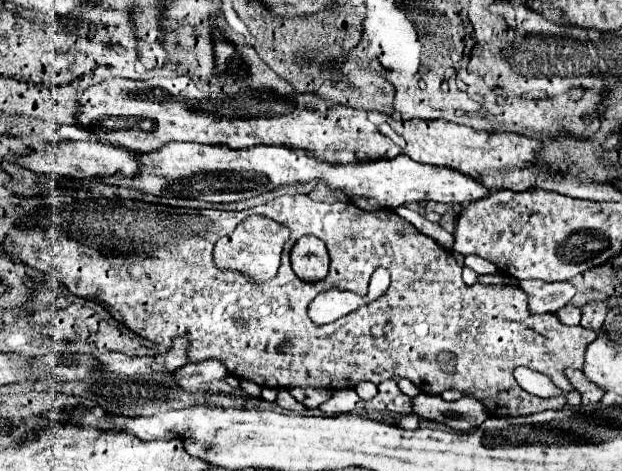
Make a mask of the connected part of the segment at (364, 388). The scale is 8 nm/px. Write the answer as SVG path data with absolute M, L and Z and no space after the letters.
M359 383L357 387L355 387L355 391L357 391L357 395L361 397L361 399L365 399L365 401L369 401L369 399L373 399L375 395L377 395L377 385L375 383Z

